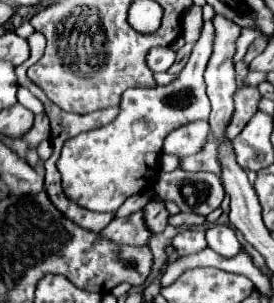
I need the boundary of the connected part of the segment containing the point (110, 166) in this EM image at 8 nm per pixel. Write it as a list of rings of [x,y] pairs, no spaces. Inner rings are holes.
[[[203,21],[201,37],[173,83],[125,91],[125,95],[121,95],[119,115],[113,123],[65,141],[57,169],[63,179],[63,191],[71,201],[91,211],[117,211],[129,195],[147,191],[155,185],[157,177],[151,177],[151,173],[157,171],[157,157],[161,155],[165,135],[189,121],[209,117],[211,105],[205,95],[203,71],[211,57],[211,47],[213,25],[211,21]]]

